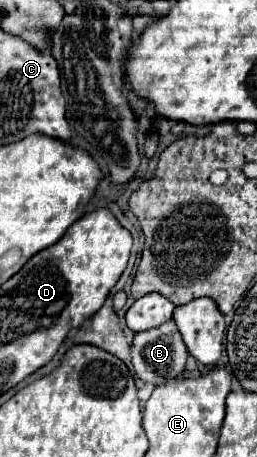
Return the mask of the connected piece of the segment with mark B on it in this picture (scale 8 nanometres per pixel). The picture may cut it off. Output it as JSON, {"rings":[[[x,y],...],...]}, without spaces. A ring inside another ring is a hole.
{"rings":[[[166,321],[164,325],[156,327],[156,329],[136,333],[132,347],[130,347],[130,355],[132,355],[132,365],[134,365],[136,375],[144,383],[150,383],[154,387],[164,385],[170,379],[176,379],[184,371],[184,365],[188,359],[186,345],[182,345],[182,337],[178,337],[178,329],[176,329],[174,321]]]}

